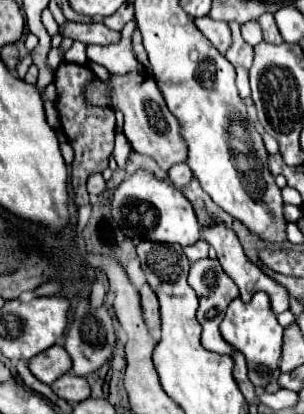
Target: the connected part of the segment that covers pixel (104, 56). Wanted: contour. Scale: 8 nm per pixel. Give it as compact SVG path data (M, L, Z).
M135 20L128 22L123 28L123 38L117 44L109 46L97 46L89 44L87 46L87 58L95 64L105 66L111 74L125 74L131 70L143 70L143 66L135 60L131 52L131 37L137 25Z

